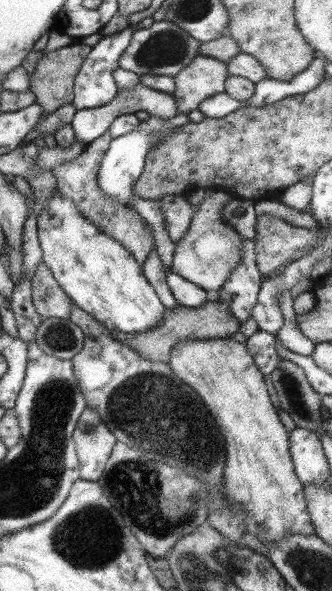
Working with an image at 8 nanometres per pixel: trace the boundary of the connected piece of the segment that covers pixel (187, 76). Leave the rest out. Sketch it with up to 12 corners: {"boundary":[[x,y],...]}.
{"boundary":[[197,55],[173,77],[176,110],[188,114],[224,92],[226,65]]}

